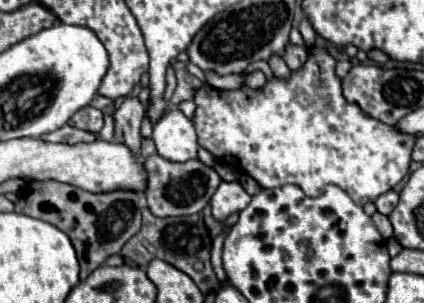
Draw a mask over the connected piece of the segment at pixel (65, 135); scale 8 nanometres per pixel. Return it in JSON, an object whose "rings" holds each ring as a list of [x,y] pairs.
{"rings":[[[65,124],[63,128],[55,130],[55,132],[49,132],[45,136],[41,136],[43,140],[47,142],[63,142],[63,144],[77,144],[77,142],[95,142],[99,140],[99,134],[95,132],[87,132],[87,130],[79,130],[79,128],[73,128],[69,124]]]}

